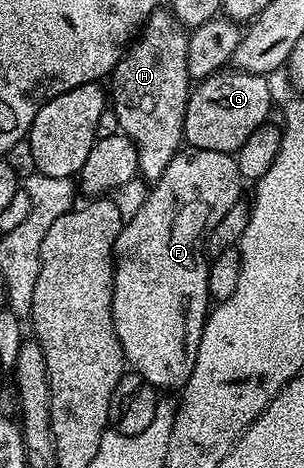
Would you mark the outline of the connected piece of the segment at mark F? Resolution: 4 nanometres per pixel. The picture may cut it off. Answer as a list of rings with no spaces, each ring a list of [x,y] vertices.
[[[194,148],[180,149],[179,153],[173,156],[173,160],[169,160],[169,168],[165,168],[165,172],[161,172],[161,176],[148,189],[147,199],[138,209],[137,214],[132,219],[124,221],[123,230],[115,241],[115,283],[113,284],[111,311],[113,312],[113,324],[117,332],[117,340],[123,349],[126,365],[134,373],[141,375],[146,385],[156,387],[163,392],[175,392],[186,386],[189,376],[193,372],[193,364],[197,360],[197,348],[201,344],[201,332],[203,326],[207,323],[209,313],[209,305],[207,306],[207,302],[209,303],[207,293],[209,262],[205,257],[207,234],[215,227],[217,220],[221,220],[221,216],[225,216],[225,212],[229,212],[229,208],[233,208],[233,204],[240,201],[242,194],[239,193],[243,190],[243,178],[239,175],[237,159],[238,157],[235,154],[226,154],[225,152],[196,150]]]

